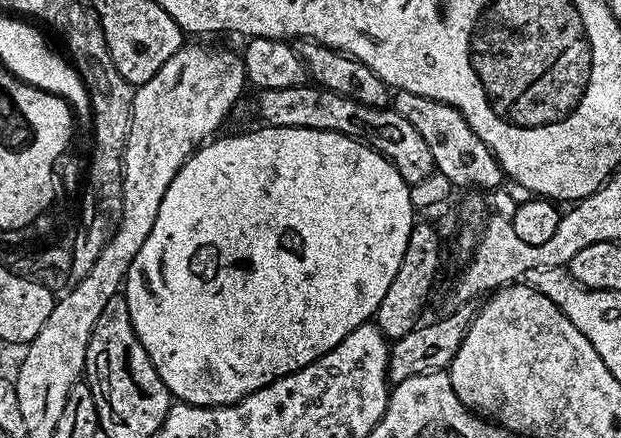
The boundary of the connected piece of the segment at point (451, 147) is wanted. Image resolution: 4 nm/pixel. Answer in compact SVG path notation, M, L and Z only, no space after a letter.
M395 90L392 95L392 109L396 113L400 113L400 117L404 117L408 121L408 125L412 125L412 129L416 129L416 133L420 133L420 137L424 137L424 141L428 141L428 149L432 149L437 174L439 176L442 174L452 186L470 187L466 189L487 193L486 191L504 183L502 167L496 161L492 149L488 149L488 145L484 145L484 141L480 141L480 137L476 137L476 133L472 133L466 118L452 105L441 103L432 97L420 97L420 93Z

